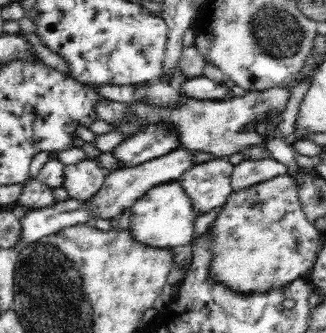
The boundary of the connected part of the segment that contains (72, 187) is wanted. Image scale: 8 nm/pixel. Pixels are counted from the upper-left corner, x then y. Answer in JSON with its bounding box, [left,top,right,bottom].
[65,158,107,204]

